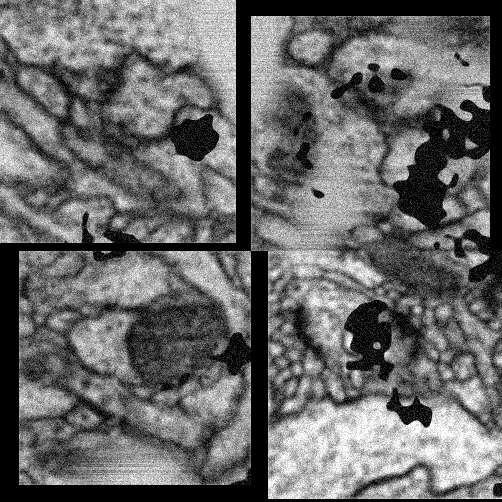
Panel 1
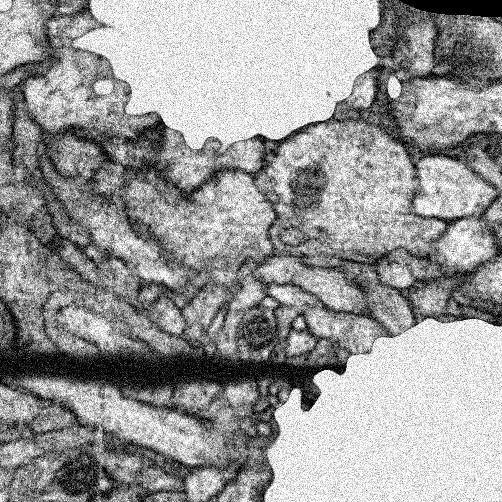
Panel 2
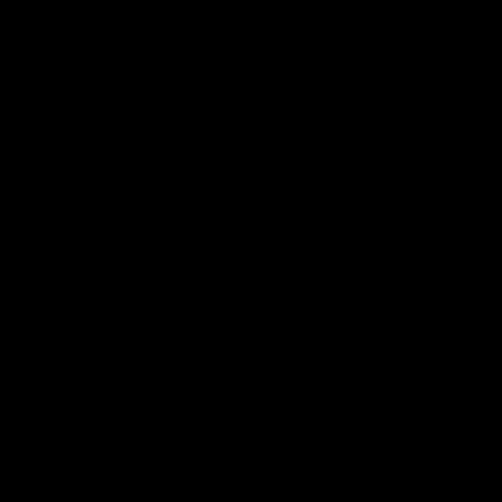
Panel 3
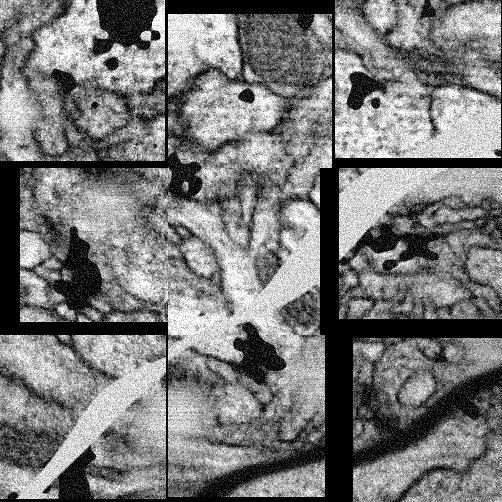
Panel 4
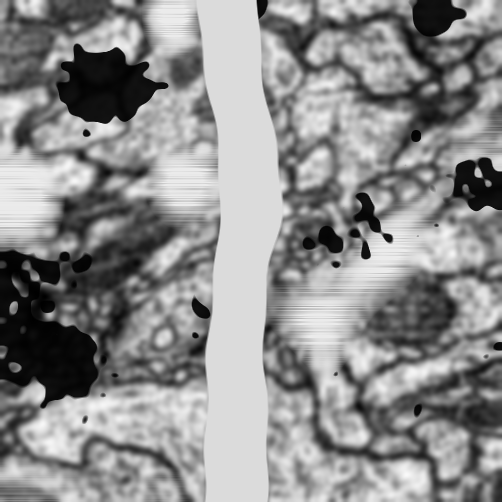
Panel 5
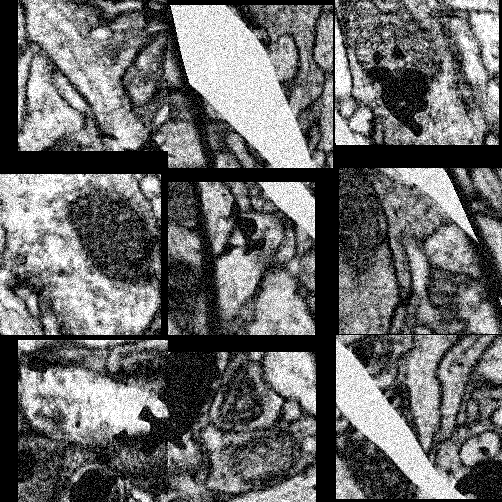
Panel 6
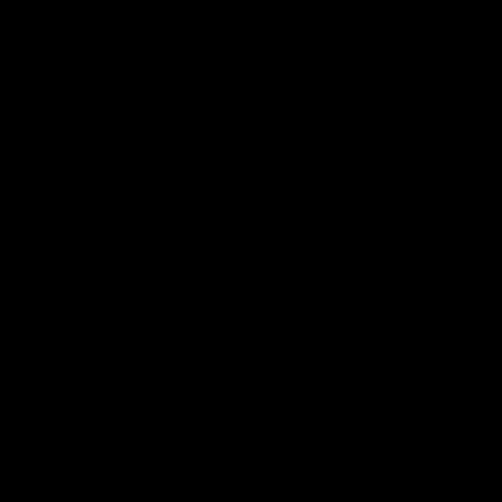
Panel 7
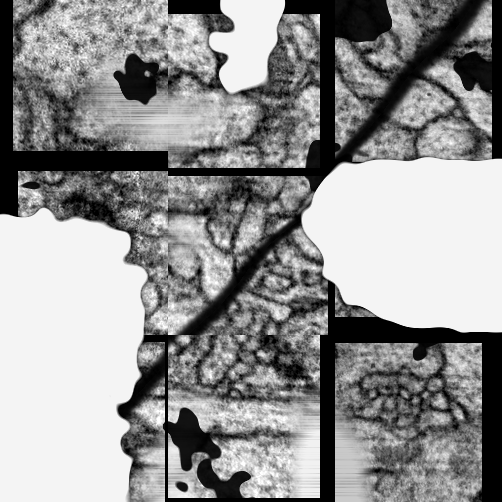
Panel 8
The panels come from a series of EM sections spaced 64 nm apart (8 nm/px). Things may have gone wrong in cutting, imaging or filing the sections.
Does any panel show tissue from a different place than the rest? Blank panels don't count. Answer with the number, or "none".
6

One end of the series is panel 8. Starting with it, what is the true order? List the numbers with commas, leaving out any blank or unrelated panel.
8, 4, 2, 5, 1

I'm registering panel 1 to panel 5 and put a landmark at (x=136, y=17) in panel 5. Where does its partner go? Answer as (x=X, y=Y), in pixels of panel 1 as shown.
(x=350, y=37)

